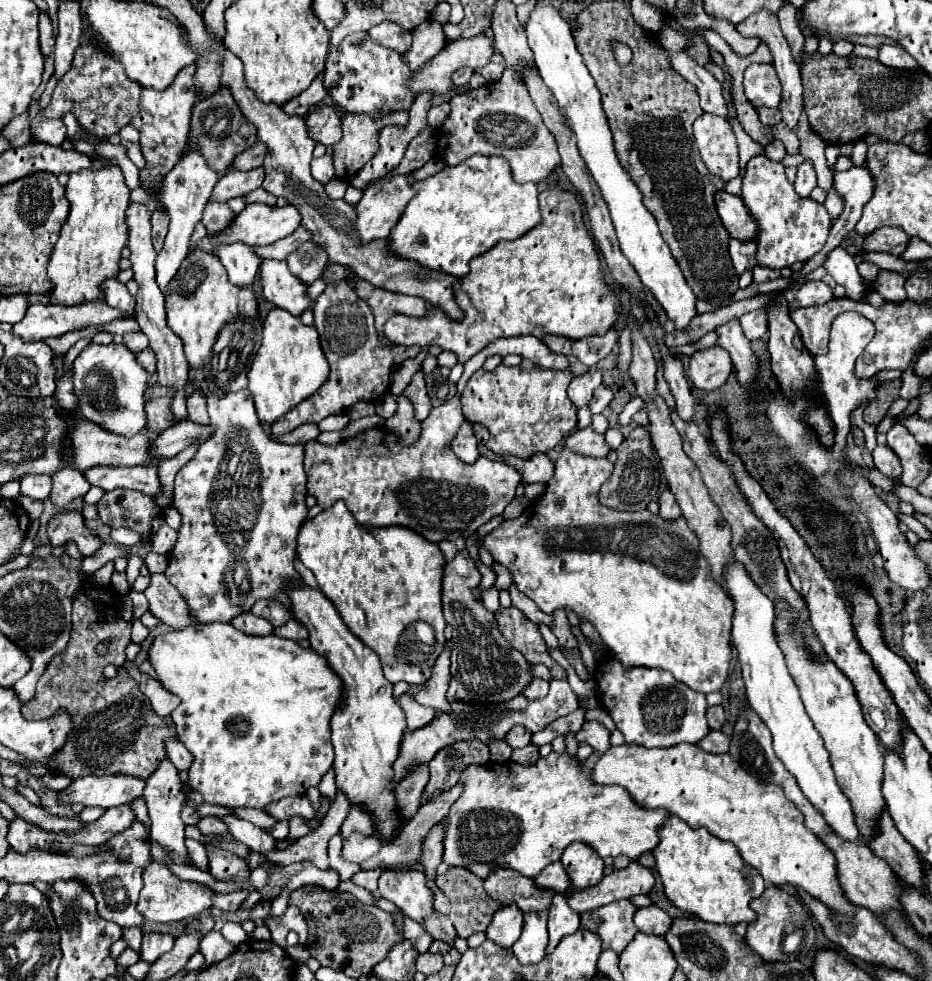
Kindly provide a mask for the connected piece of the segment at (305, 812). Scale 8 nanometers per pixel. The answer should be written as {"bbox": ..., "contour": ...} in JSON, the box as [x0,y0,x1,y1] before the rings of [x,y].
{"bbox":[267,795,315,819],"contour":[[[297,795],[297,797],[285,797],[277,803],[271,803],[267,809],[267,813],[271,813],[273,817],[281,819],[289,819],[291,815],[303,815],[307,819],[315,819],[315,809],[309,801],[307,795]]]}

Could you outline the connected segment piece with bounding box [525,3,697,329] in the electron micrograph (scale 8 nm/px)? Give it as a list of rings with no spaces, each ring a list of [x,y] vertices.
[[[537,3],[531,11],[529,23],[527,23],[527,39],[529,47],[535,53],[535,65],[539,69],[539,75],[543,83],[553,91],[557,105],[565,117],[567,127],[577,137],[577,147],[581,153],[581,159],[585,161],[591,177],[595,179],[603,201],[607,203],[611,211],[611,219],[617,231],[617,239],[621,245],[623,255],[627,255],[629,263],[639,273],[643,285],[657,297],[657,301],[663,305],[669,319],[675,321],[677,329],[685,327],[689,319],[697,313],[695,311],[695,295],[685,283],[685,277],[681,269],[677,267],[677,261],[673,259],[667,243],[663,241],[655,217],[649,213],[649,209],[643,205],[643,195],[629,177],[629,173],[621,167],[617,153],[613,149],[611,131],[605,119],[605,111],[601,107],[599,89],[595,85],[595,79],[591,77],[589,69],[583,63],[581,53],[577,51],[573,37],[571,37],[571,25],[565,23],[557,9],[545,3]]]

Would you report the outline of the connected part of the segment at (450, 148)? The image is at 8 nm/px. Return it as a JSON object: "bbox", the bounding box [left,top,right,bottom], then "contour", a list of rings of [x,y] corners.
{"bbox":[437,69,561,183],"contour":[[[505,69],[499,81],[455,95],[449,105],[451,113],[437,129],[437,155],[447,165],[457,165],[475,153],[501,155],[511,165],[513,181],[539,183],[561,163],[553,135],[513,71]]]}

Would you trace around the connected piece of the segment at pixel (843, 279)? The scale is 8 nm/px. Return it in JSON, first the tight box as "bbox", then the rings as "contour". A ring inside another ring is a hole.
{"bbox":[823,247,871,301],"contour":[[[835,247],[833,251],[829,251],[823,261],[823,267],[839,285],[845,287],[849,299],[861,301],[863,293],[871,287],[871,285],[863,283],[859,271],[857,271],[857,265],[853,261],[853,255],[849,255],[843,247]]]}

